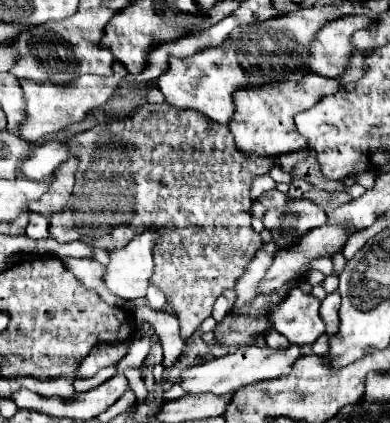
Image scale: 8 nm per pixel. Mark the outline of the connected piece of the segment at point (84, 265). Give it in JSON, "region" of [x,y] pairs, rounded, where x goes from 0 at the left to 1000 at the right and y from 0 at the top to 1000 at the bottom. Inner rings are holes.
{"region":[[[167,608],[162,622],[167,622],[167,631],[172,631],[182,645],[192,645],[192,655],[197,655],[218,678],[244,683],[244,688],[259,697],[259,707],[269,707],[279,721],[310,726],[310,721],[321,716],[310,702],[290,697],[290,693],[269,678],[269,660],[264,660],[269,631],[264,631],[259,622],[249,622],[249,617],[238,617],[238,612],[192,612],[192,608]]]}

